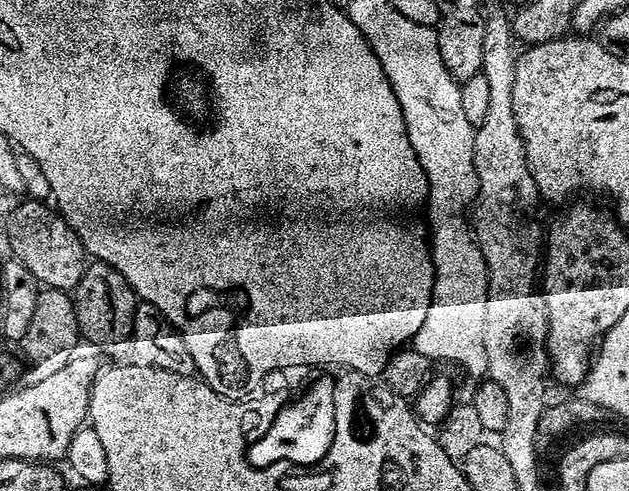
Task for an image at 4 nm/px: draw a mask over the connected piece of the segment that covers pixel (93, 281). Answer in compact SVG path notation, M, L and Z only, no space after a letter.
M92 261L83 269L83 275L73 291L79 333L95 346L111 346L114 342L126 343L131 336L133 316L137 305L135 289L109 264Z

